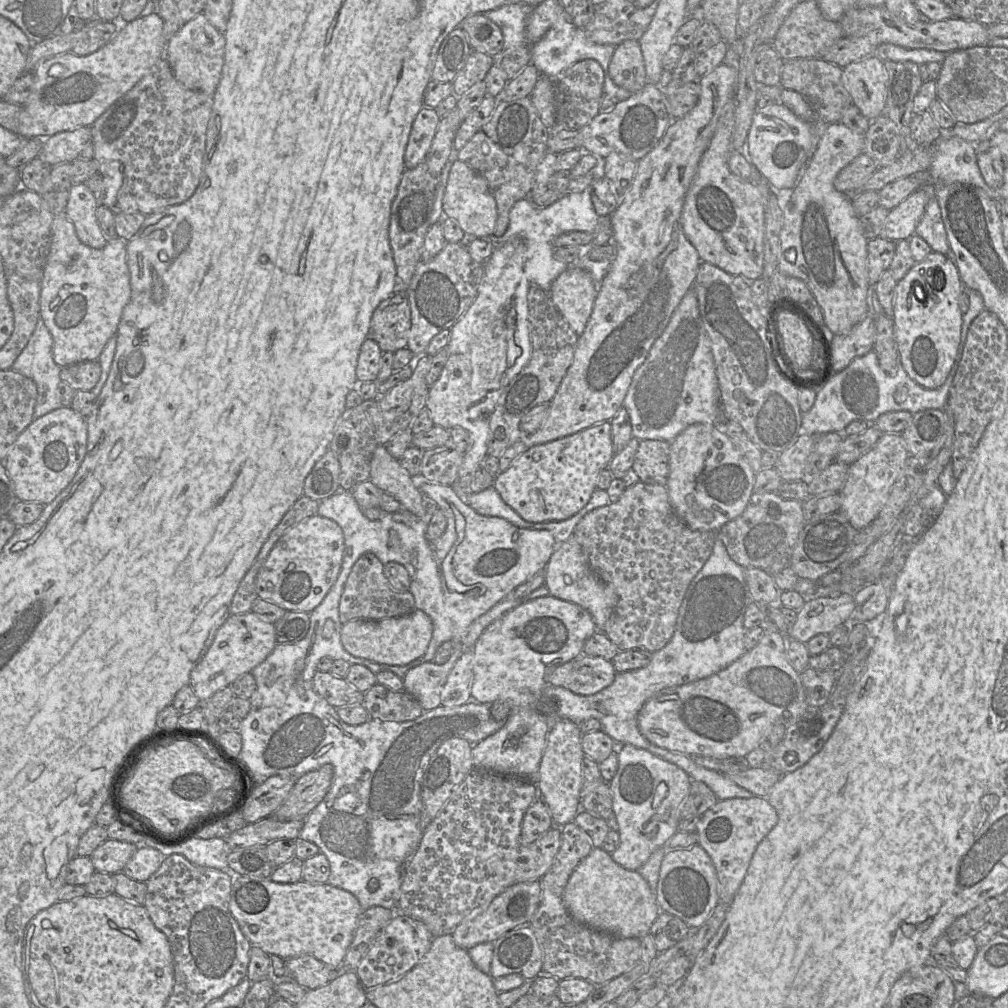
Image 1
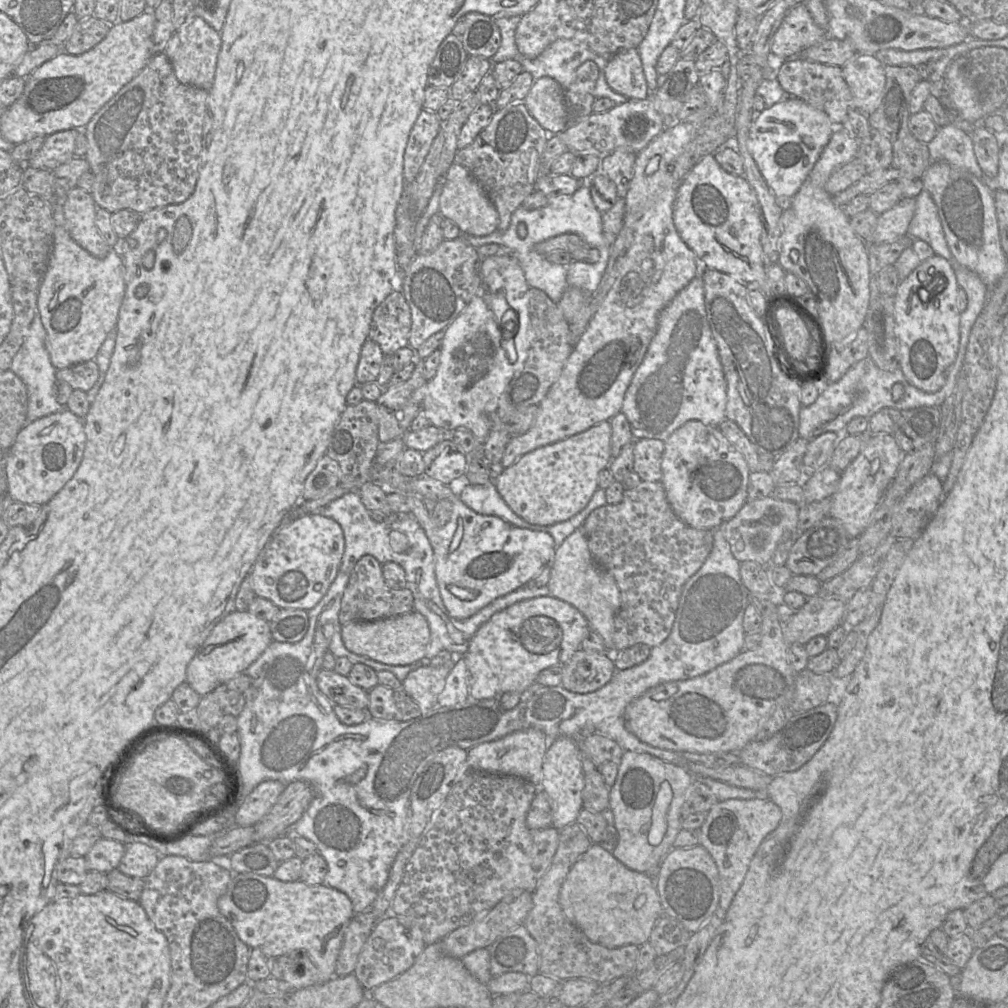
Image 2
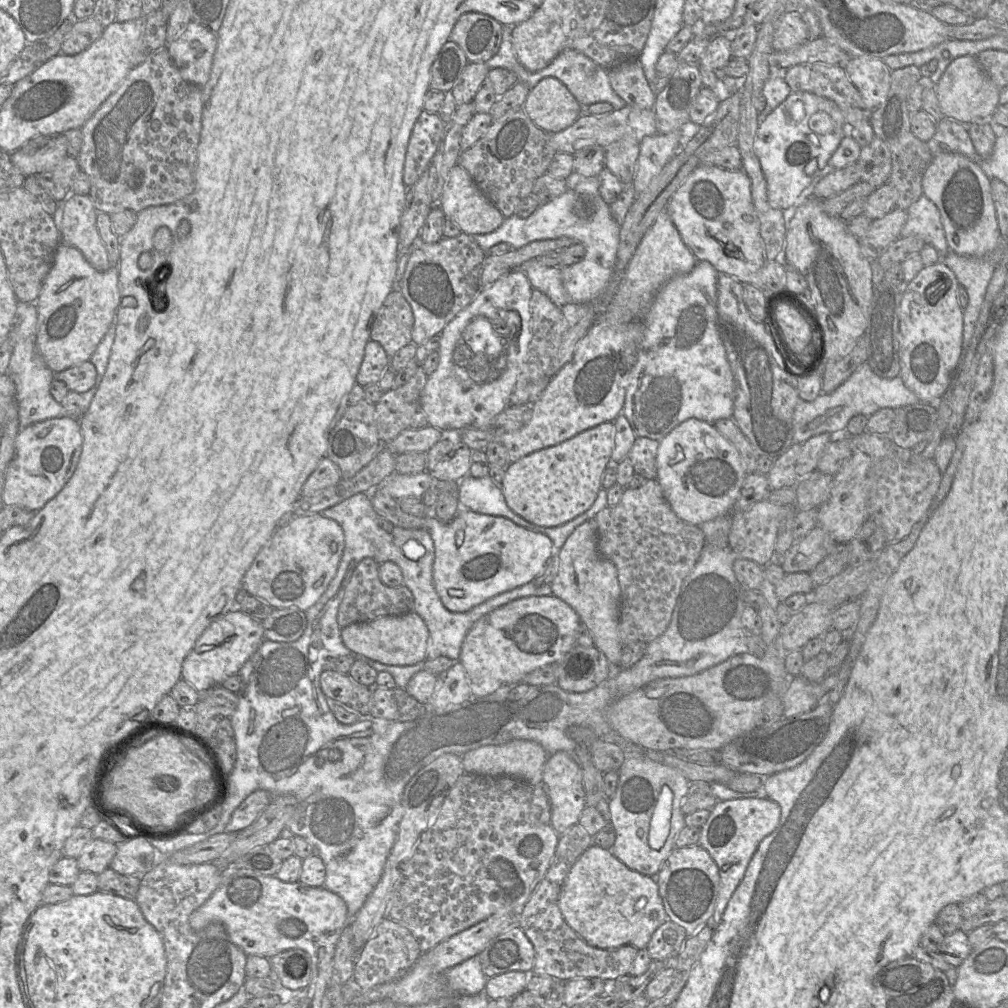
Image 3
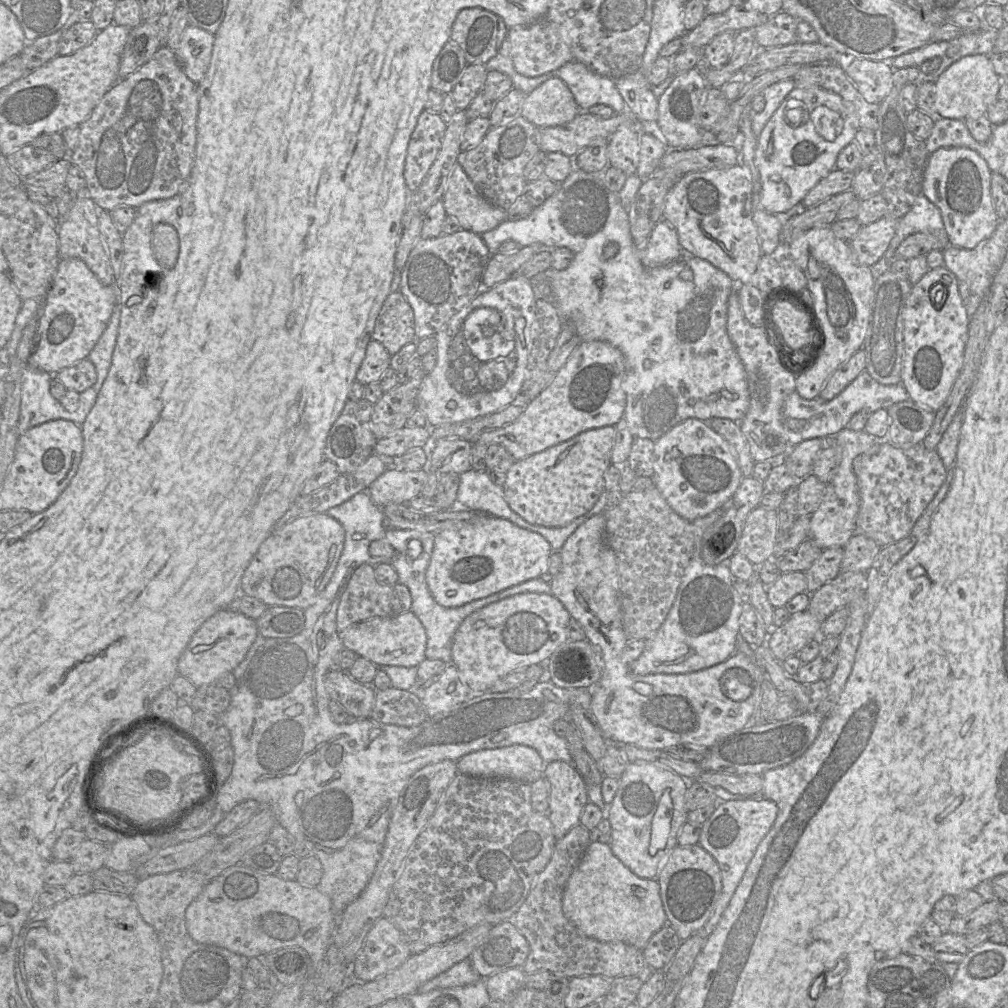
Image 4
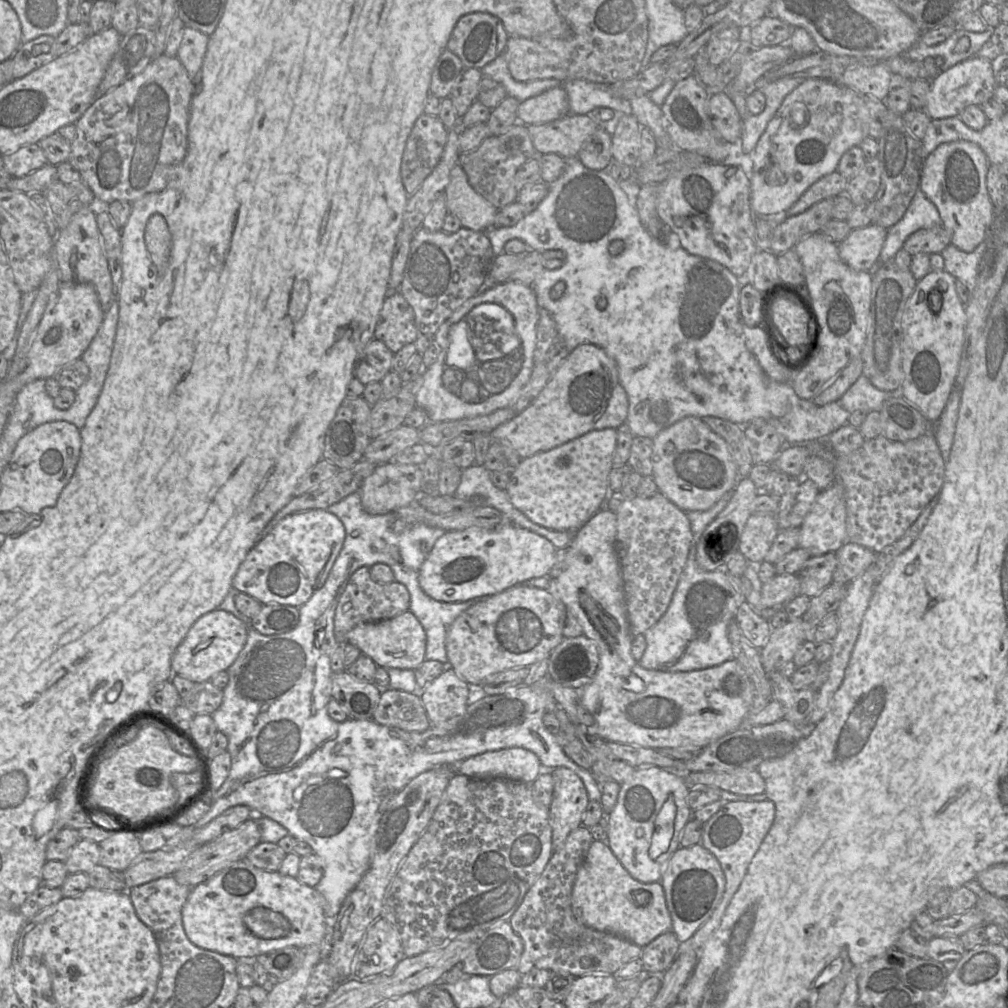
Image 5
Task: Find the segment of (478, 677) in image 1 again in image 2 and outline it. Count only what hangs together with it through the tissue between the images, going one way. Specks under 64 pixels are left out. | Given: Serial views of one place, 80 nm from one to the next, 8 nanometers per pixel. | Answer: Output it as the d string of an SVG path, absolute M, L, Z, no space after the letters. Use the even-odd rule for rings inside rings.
M550 595L523 600L495 613L479 627L463 655L469 671L469 697L483 700L505 692L527 692L537 685L542 670L569 661L589 631L587 619L577 608ZM535 728L515 731L498 740L481 743L467 751L472 771L484 771L522 778L540 788L542 764L547 752L545 734Z

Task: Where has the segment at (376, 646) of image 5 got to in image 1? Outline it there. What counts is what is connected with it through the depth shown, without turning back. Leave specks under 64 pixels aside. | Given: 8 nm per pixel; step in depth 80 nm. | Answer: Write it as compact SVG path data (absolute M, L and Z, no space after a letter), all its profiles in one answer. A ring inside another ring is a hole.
M414 609L411 613L400 617L348 621L341 628L341 644L354 657L368 659L378 664L404 666L425 654L432 632L433 624L430 617L422 610Z

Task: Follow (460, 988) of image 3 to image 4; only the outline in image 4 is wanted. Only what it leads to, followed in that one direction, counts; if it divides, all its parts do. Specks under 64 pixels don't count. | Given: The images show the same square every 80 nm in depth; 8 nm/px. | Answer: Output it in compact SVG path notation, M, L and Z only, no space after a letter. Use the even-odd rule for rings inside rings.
M466 959L425 982L417 992L425 993L436 989L463 987L480 979L482 977L472 967L470 959Z

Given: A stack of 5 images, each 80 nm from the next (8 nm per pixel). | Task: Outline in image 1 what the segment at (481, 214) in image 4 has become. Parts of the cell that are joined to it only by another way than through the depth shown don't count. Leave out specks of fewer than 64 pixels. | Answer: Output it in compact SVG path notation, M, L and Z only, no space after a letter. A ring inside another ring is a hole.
M453 159L443 198L444 217L458 222L466 236L477 238L494 235L497 205L487 181L466 163Z

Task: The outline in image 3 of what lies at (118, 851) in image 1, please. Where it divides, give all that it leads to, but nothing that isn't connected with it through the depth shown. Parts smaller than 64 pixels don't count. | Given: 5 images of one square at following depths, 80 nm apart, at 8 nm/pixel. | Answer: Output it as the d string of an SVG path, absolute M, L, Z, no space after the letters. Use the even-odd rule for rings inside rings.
M93 838L78 856L78 867L80 871L90 871L98 875L110 867L116 852L117 844Z

